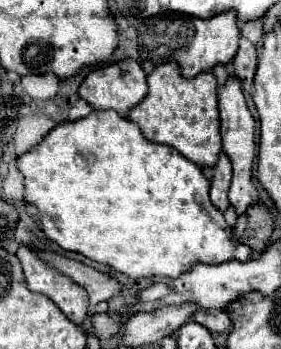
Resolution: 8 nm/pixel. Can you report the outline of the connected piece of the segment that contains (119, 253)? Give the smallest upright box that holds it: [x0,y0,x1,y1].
[16,109,252,279]

